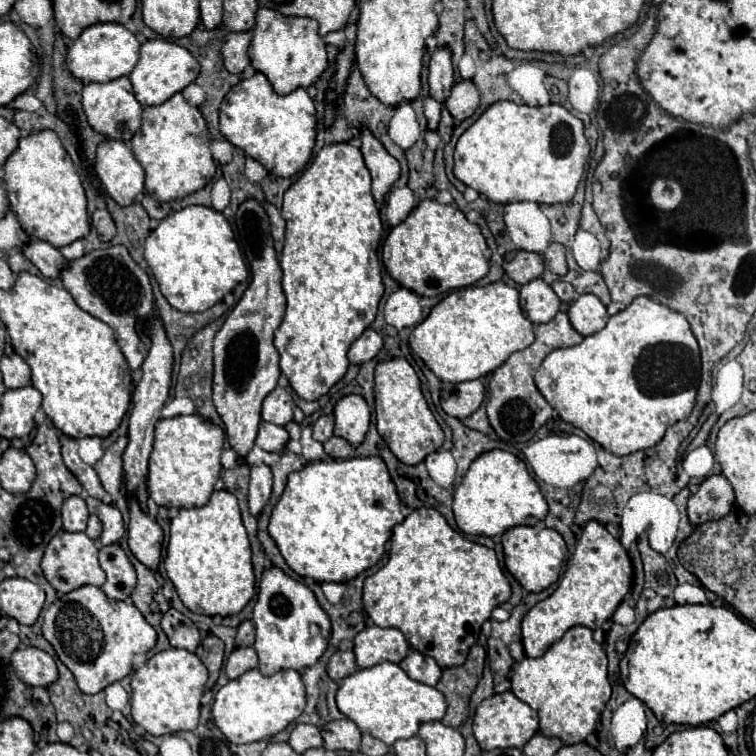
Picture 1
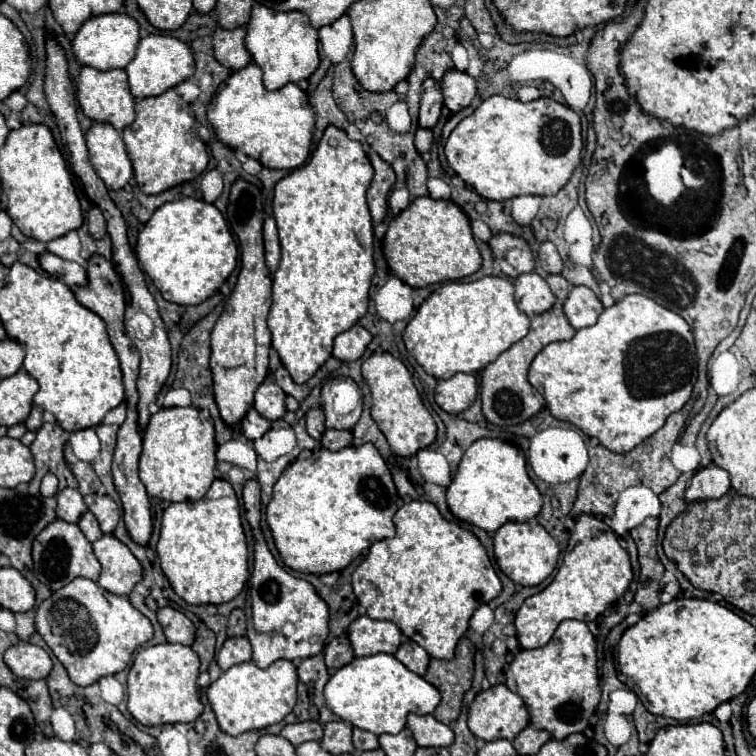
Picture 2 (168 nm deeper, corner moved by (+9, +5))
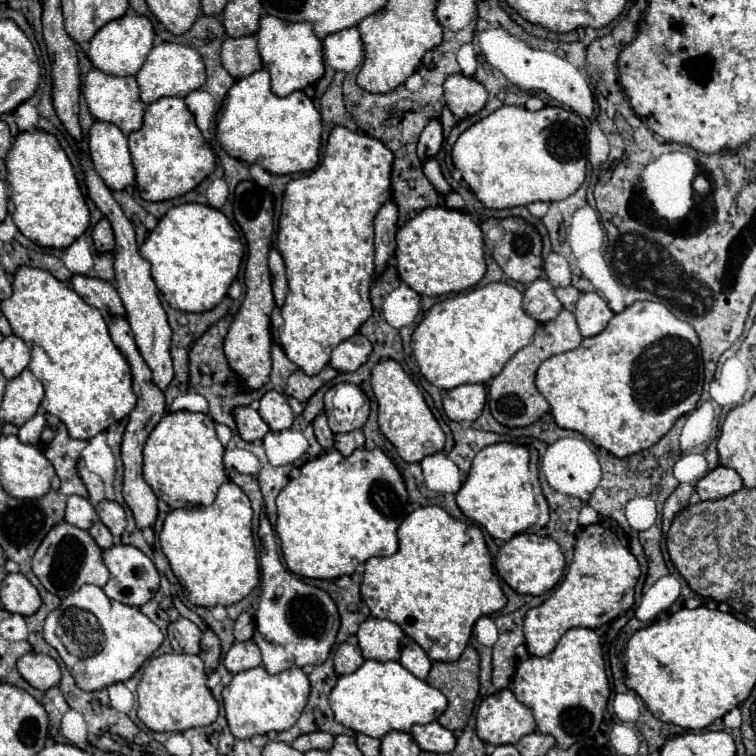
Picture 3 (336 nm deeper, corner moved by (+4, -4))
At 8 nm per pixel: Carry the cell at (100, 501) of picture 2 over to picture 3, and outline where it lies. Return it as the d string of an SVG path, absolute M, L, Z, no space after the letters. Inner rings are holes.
M102 500L102 502L96 506L96 512L98 512L102 524L106 524L106 528L110 528L110 532L112 532L116 538L120 538L120 534L122 534L124 528L126 528L124 508L122 508L118 502Z

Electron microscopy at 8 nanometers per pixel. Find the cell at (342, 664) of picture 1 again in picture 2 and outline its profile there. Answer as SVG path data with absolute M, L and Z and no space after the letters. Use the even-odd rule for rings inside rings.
M347 635L331 639L329 645L325 647L325 665L329 669L339 669L347 665L351 659L353 659L353 649Z

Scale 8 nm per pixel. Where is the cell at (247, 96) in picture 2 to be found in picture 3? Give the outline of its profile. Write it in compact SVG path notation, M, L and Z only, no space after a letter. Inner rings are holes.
M258 70L246 78L236 80L236 84L226 94L226 100L216 124L216 138L232 158L244 160L248 164L258 164L272 174L294 174L314 170L320 160L322 131L321 115L314 108L312 100L300 90L284 98L276 96L270 90L270 74L266 70Z

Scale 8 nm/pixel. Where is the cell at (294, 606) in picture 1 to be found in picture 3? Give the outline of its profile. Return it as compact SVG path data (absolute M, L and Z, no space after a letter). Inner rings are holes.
M266 516L260 518L258 536L262 582L256 608L256 632L252 640L262 652L262 666L270 674L278 674L292 666L302 668L306 664L322 664L328 658L340 628L336 602L330 598L328 592L314 584L306 584L302 578L282 566L276 550L274 528L270 526Z

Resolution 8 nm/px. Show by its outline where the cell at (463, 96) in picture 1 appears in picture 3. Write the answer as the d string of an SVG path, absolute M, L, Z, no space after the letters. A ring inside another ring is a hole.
M452 74L444 82L444 100L452 110L452 114L458 120L462 120L484 108L488 100L488 92L474 78L468 78L464 74Z

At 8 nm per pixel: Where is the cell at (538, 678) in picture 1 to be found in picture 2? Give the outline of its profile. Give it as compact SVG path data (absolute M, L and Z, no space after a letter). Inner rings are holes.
M563 621L545 647L539 647L533 651L521 649L515 655L515 659L511 661L511 665L505 671L505 685L525 701L529 717L531 717L531 725L537 729L549 731L553 735L553 739L563 741L571 733L585 731L591 715L595 713L595 709L601 701L596 638L591 635L591 631L587 629L587 625L583 621Z

